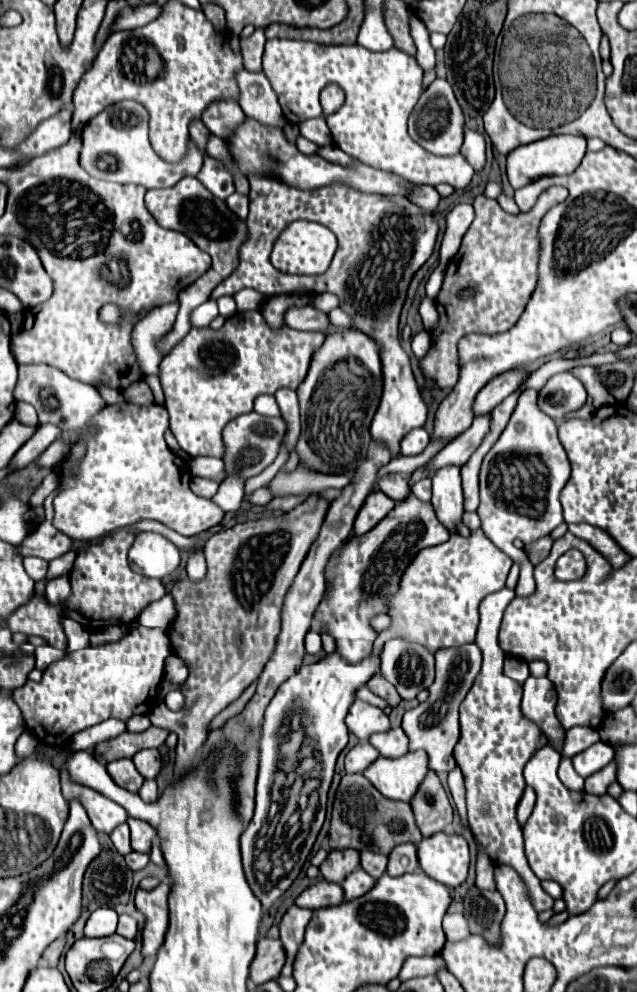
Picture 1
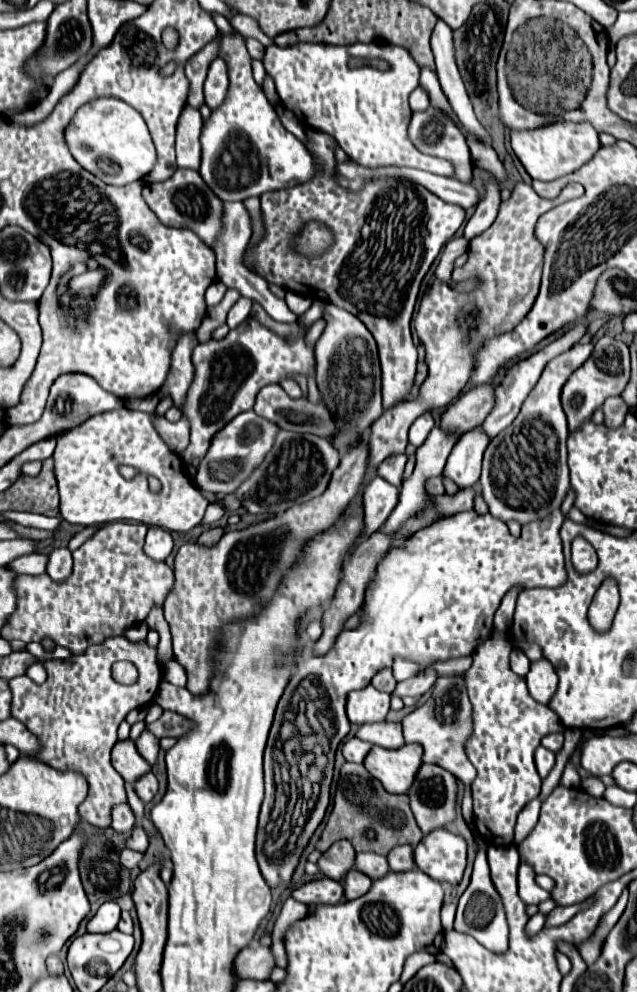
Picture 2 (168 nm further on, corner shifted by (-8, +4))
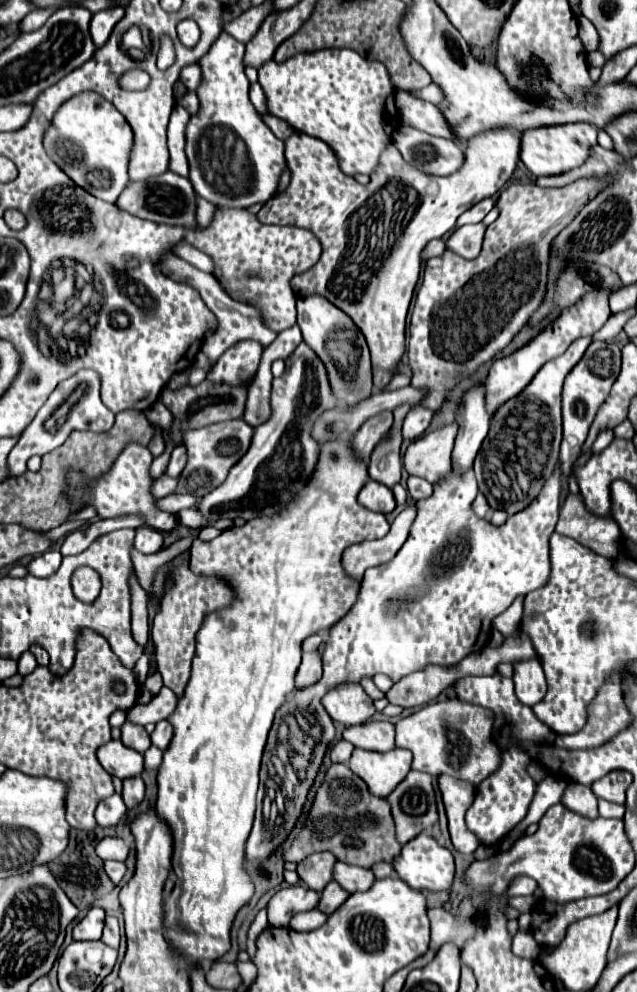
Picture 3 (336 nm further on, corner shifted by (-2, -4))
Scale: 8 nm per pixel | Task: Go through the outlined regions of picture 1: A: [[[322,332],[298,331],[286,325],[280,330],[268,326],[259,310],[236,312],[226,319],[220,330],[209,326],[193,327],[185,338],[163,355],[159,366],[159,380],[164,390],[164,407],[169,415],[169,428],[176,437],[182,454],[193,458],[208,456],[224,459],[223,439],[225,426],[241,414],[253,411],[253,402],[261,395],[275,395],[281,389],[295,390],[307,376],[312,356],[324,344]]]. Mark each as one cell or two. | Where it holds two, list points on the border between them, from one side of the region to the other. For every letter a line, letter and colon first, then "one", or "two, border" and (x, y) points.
A: one

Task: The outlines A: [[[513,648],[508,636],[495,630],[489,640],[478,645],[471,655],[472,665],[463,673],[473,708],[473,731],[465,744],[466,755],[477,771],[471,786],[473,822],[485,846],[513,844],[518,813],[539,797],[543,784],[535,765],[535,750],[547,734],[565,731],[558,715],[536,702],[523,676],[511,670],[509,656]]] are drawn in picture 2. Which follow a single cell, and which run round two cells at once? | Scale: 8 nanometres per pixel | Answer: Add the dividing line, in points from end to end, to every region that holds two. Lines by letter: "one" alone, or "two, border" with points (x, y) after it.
A: one

